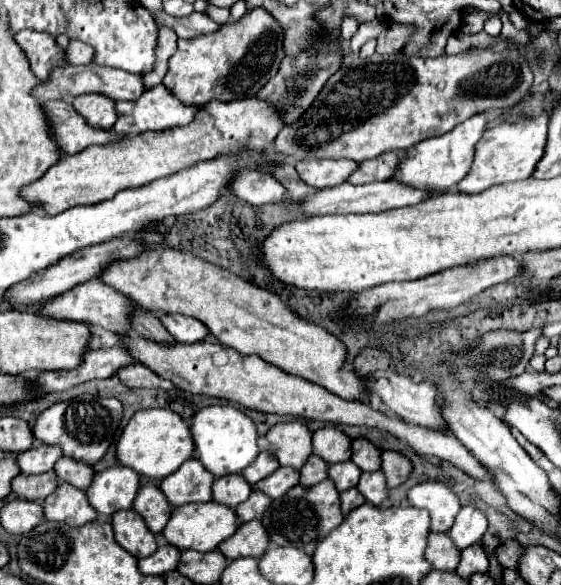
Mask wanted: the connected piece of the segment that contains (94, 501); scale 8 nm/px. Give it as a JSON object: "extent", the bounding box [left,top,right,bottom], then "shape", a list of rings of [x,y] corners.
{"extent":[86,465,140,517],"shape":[[[114,465],[98,473],[86,491],[90,505],[100,513],[110,517],[120,509],[130,509],[132,501],[140,489],[140,475],[128,467]]]}

